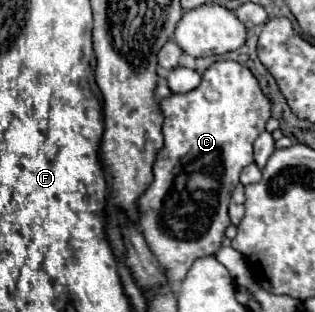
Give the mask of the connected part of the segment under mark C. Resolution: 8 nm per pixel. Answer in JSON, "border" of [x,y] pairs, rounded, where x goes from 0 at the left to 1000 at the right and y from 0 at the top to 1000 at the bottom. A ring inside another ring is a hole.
{"border":[[[737,192],[679,199],[641,237],[641,269],[616,295],[546,301],[508,327],[508,346],[521,365],[521,474],[489,519],[489,583],[444,635],[444,737],[502,846],[527,865],[533,897],[578,904],[622,827],[679,814],[698,795],[711,737],[730,718],[730,622],[762,583],[768,538],[806,513],[800,462],[863,372],[863,346],[800,224]]]}

